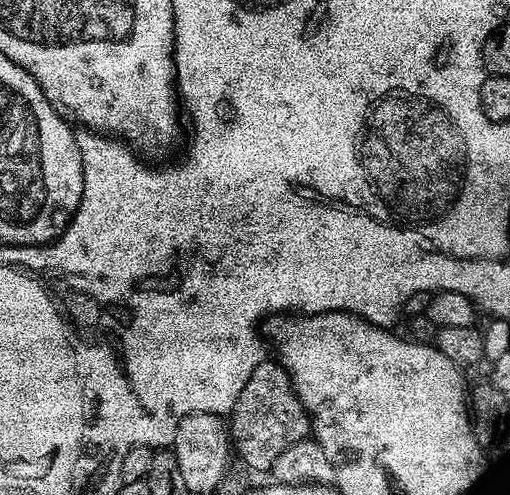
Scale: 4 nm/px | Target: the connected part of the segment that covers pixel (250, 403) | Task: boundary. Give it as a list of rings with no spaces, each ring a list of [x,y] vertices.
[[[266,359],[257,365],[233,408],[228,414],[229,439],[233,452],[250,469],[273,470],[279,464],[282,452],[285,454],[297,441],[311,436],[310,414],[291,390],[288,378],[277,360]]]

